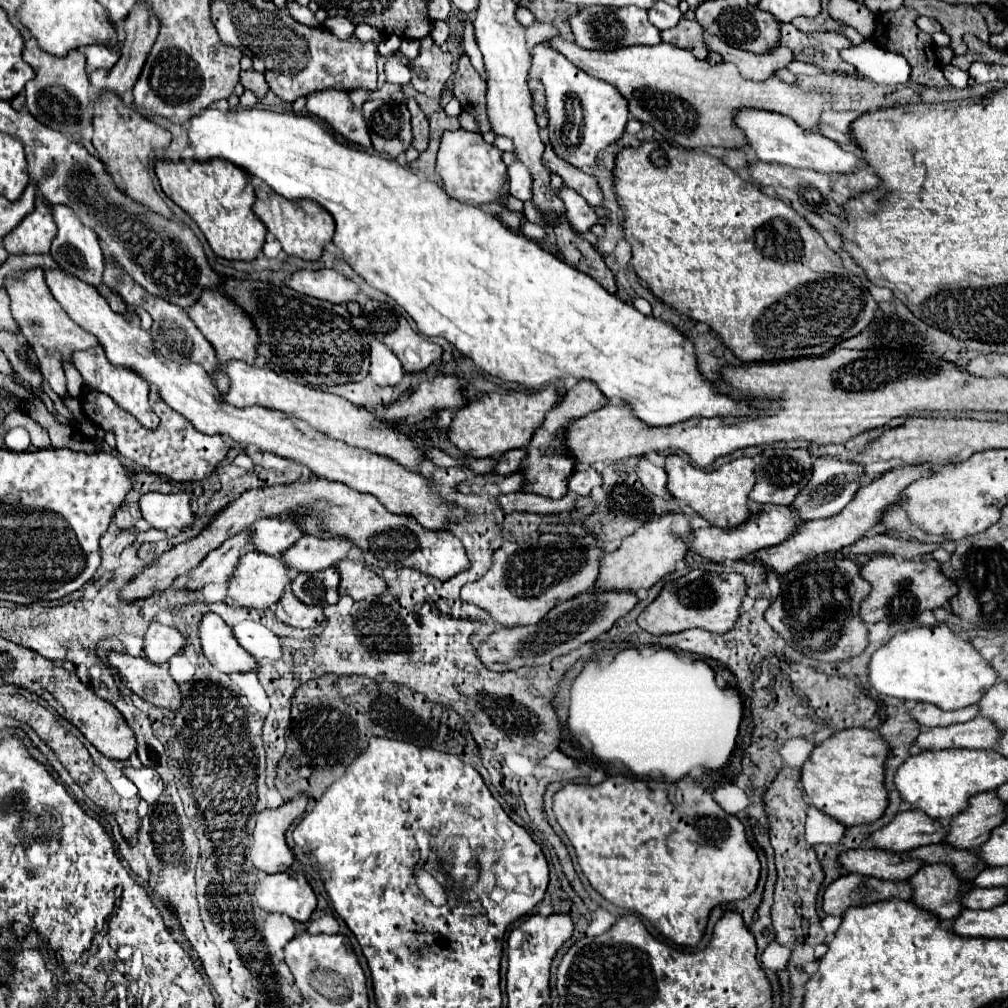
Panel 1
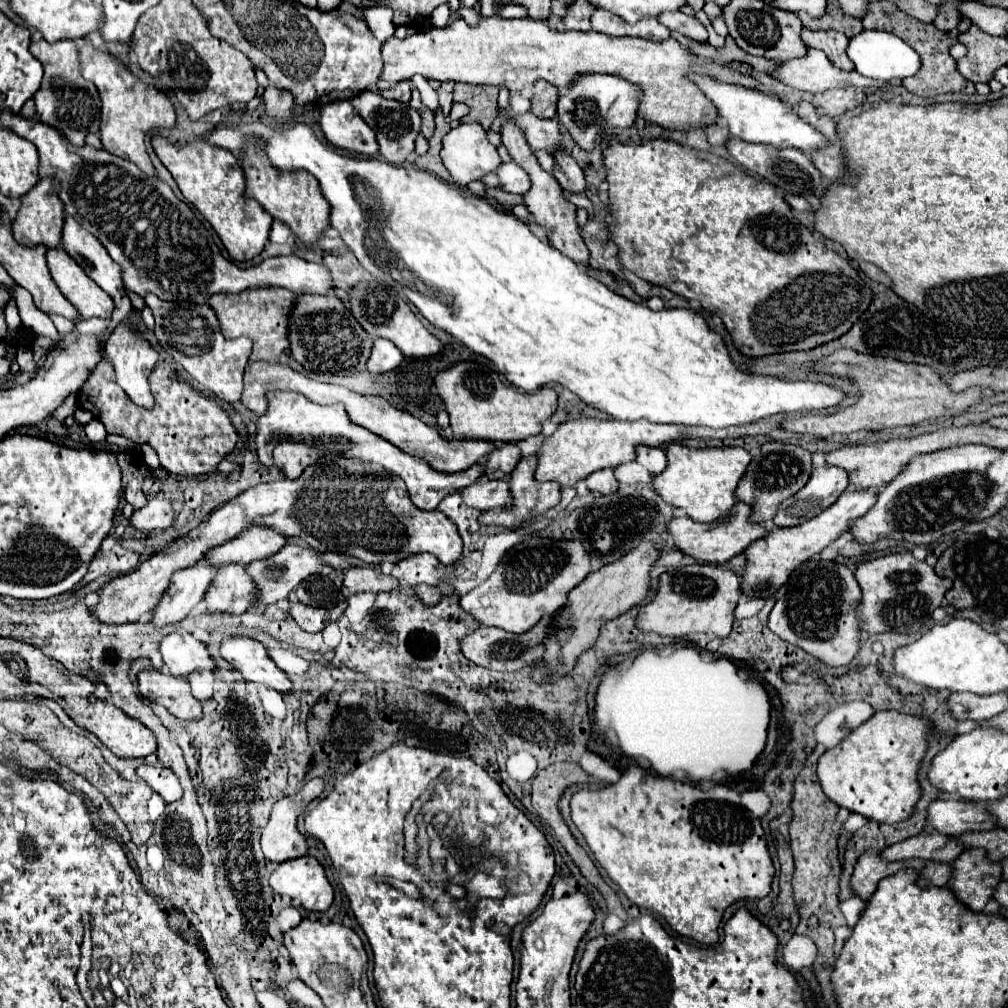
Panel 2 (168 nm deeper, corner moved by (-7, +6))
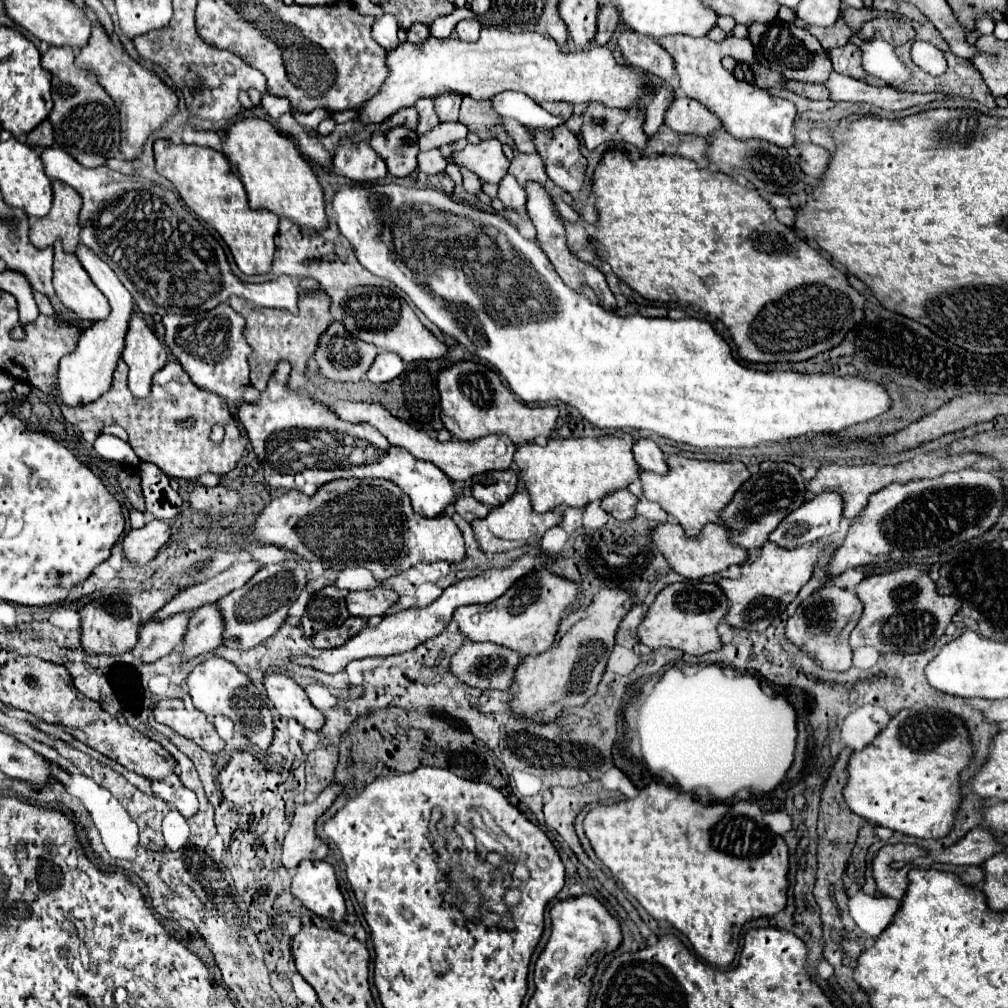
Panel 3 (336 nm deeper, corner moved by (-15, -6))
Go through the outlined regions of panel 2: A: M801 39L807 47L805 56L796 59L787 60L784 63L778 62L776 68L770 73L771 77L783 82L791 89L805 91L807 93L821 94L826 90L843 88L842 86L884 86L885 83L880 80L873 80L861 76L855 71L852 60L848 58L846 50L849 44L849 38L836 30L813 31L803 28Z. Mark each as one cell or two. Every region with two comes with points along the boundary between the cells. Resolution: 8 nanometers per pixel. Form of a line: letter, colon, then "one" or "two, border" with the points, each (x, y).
A: two, border (807, 47), (819, 49), (833, 65), (841, 69), (854, 70)

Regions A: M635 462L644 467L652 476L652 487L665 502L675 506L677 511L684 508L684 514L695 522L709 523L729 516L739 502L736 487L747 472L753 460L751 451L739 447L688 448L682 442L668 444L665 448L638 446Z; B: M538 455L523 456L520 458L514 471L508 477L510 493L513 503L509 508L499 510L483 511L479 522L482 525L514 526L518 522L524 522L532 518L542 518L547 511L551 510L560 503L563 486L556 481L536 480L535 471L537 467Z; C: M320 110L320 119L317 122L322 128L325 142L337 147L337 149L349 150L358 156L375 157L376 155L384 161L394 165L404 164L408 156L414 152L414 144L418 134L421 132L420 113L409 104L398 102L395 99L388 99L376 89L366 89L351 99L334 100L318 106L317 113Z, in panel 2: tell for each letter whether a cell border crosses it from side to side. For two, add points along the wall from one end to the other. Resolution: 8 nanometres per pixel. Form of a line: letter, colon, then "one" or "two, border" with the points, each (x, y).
A: two, border (665, 448), (665, 467), (652, 477)
B: one
C: two, border (351, 99), (351, 105), (374, 133), (378, 154)

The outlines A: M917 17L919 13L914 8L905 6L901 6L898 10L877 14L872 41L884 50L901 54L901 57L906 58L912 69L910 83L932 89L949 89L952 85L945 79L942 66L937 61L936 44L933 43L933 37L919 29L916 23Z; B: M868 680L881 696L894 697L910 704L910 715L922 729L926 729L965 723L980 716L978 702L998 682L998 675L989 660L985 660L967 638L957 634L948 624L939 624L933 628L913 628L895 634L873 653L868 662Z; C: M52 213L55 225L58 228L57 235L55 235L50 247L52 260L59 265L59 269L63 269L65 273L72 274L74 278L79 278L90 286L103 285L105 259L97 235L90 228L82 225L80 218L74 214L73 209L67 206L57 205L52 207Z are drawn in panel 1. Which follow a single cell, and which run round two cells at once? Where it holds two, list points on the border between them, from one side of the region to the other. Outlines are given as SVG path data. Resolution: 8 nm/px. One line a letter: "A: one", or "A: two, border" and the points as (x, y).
A: one
B: two, border (910, 704), (927, 701), (939, 705), (946, 710), (957, 709), (971, 704), (977, 705)
C: one

